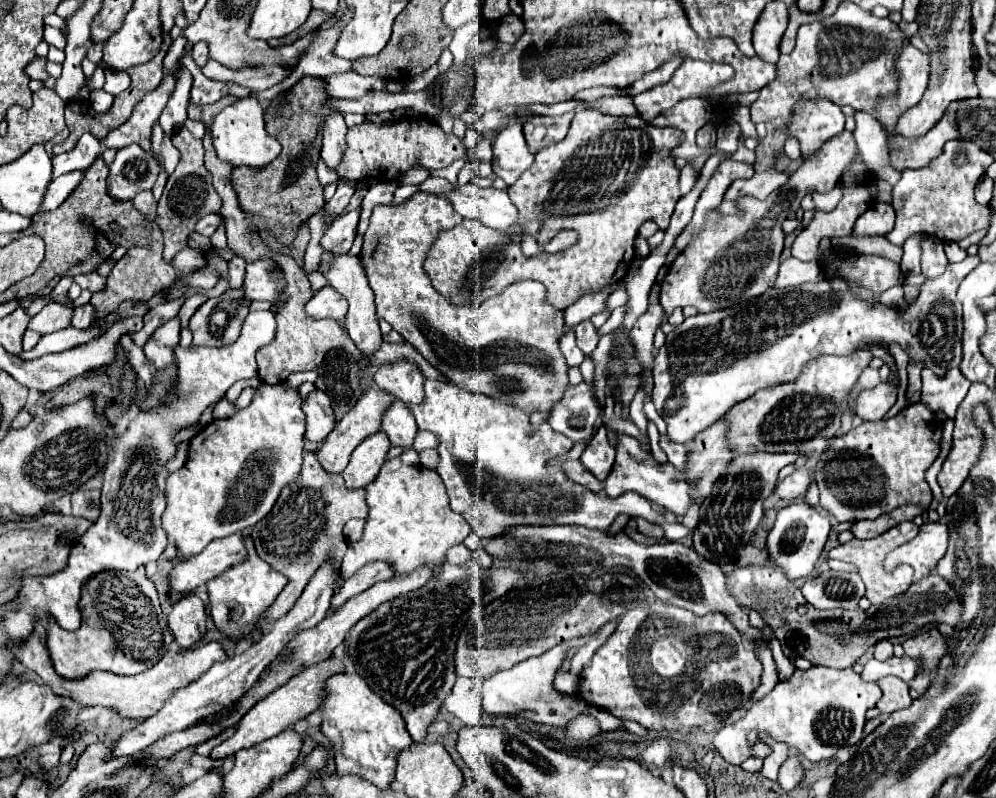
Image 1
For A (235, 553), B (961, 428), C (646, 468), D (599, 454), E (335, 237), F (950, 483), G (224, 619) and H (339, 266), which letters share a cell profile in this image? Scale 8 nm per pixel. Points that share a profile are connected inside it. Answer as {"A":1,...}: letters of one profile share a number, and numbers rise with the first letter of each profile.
{"A":1,"B":2,"C":3,"D":4,"E":5,"F":2,"G":6,"H":7}

